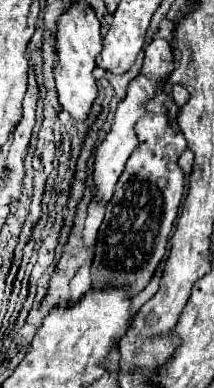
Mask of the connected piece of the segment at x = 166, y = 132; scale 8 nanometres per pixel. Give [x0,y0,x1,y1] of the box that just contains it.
[90,76,186,298]

